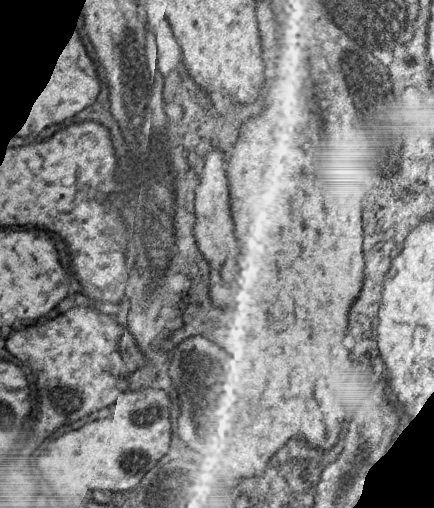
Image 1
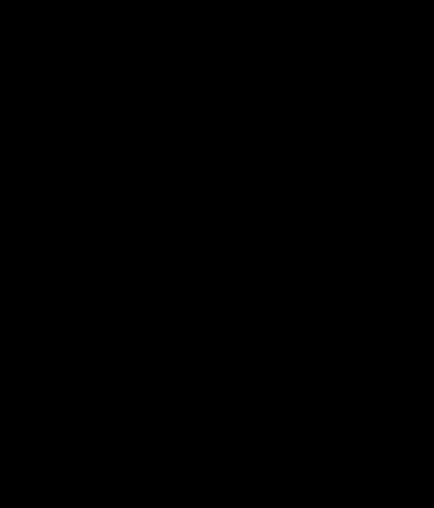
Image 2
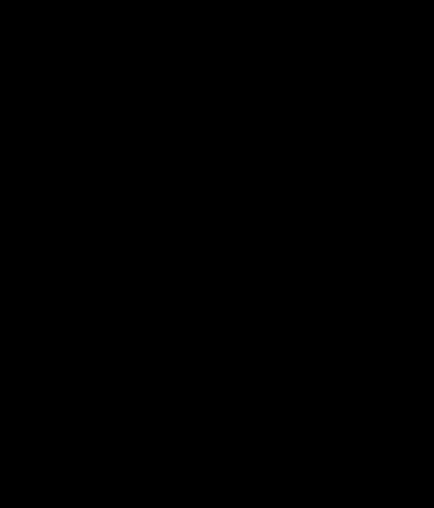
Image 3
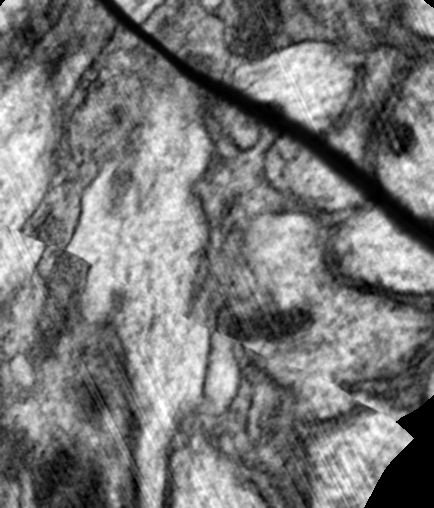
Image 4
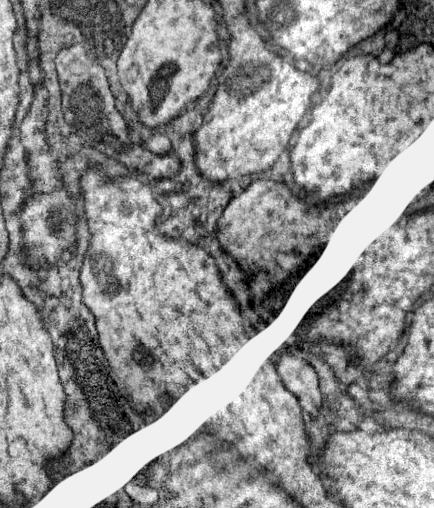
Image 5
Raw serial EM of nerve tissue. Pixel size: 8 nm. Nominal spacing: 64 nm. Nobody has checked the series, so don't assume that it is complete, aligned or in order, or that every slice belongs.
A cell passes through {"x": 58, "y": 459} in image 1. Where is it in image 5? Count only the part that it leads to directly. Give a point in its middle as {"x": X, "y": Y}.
{"x": 167, "y": 59}

